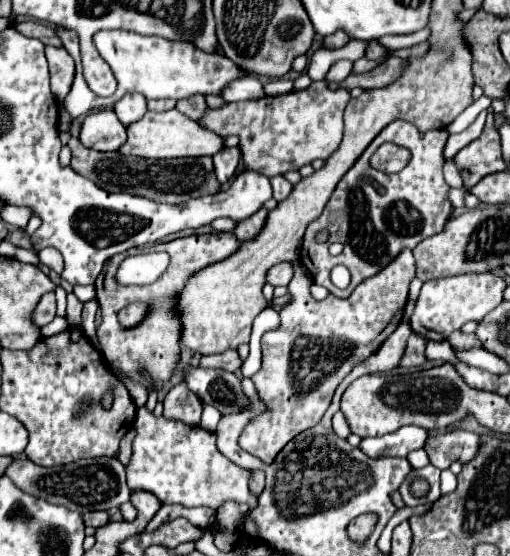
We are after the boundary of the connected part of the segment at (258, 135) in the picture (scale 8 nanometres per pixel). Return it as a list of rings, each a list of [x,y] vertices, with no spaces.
[[[324,81],[312,83],[308,89],[292,91],[280,97],[262,97],[258,101],[228,103],[220,109],[208,111],[204,127],[228,137],[238,135],[246,171],[256,171],[268,179],[298,171],[314,159],[328,159],[342,141],[342,113],[350,93],[346,89],[328,89]]]

